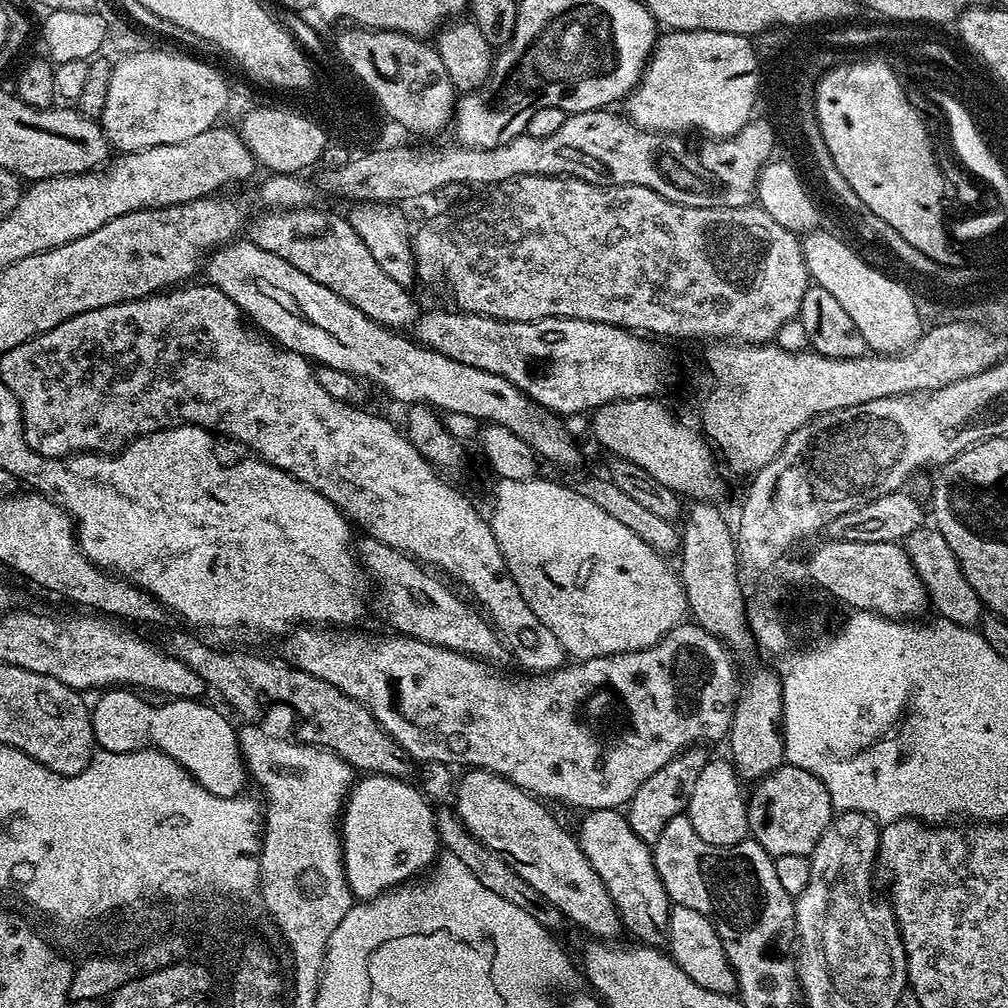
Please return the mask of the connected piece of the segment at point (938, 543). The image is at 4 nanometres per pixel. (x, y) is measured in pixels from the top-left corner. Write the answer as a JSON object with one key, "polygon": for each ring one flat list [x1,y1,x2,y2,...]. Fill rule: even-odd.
{"polygon":[[925,526,908,536,906,547,910,562,928,592,928,603,933,609,936,607,935,615,963,628,979,625,982,615,980,599,978,594,974,594,974,586,966,582,966,574,962,574,958,558,954,558,954,550,946,546,946,538,942,538,935,527]]}

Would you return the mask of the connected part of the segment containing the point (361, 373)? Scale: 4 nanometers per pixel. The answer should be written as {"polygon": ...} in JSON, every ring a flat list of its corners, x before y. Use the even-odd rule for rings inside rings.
{"polygon":[[237,238,217,248,206,261,206,272,207,268,207,283,222,290,281,349,297,352,317,365,348,372,368,384,377,384,404,406,426,404,441,413,468,414,479,422,508,427,518,438,530,443,537,457,545,456,554,464,572,468,579,462,580,452,564,429,565,421,540,404,532,403,518,386,498,374,454,362,454,358,446,358,446,354,438,354,415,339,407,340,399,331,374,322,362,310,350,306,346,298,338,298,334,290,326,290,322,282,314,282,310,274,302,274,298,266,290,266,286,258,262,250,251,239]]}

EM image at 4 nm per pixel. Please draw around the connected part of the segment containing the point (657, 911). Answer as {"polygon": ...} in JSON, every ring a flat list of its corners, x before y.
{"polygon":[[593,807,581,815,585,816,580,820,578,831,580,849,610,892,621,925,632,935,629,937,649,946,663,945,668,938,670,901,652,862,651,847,638,838,638,834,634,834,623,811,600,807]]}

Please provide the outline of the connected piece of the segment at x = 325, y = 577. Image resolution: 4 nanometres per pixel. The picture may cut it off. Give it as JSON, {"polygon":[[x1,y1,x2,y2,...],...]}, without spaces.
{"polygon":[[194,424,161,428,159,432,137,436,132,443,115,454,77,452,71,456,45,459,40,473,34,478,34,484,43,495,54,501,63,512,68,513,76,529,76,542,91,564,97,564,99,568,148,592,159,604,163,604,171,615,173,612,174,615,181,616,189,624,185,624,189,629,195,630,213,646,248,646,251,640,260,640,263,636,283,637,297,626,359,625,356,623,364,616,364,599,367,596,369,599,370,584,363,567,358,563,354,540,352,544,353,529,344,513,334,507,325,496,303,484,301,480,295,480,288,472,252,454,239,456,231,443,215,438,220,439,209,429,197,428]]}

